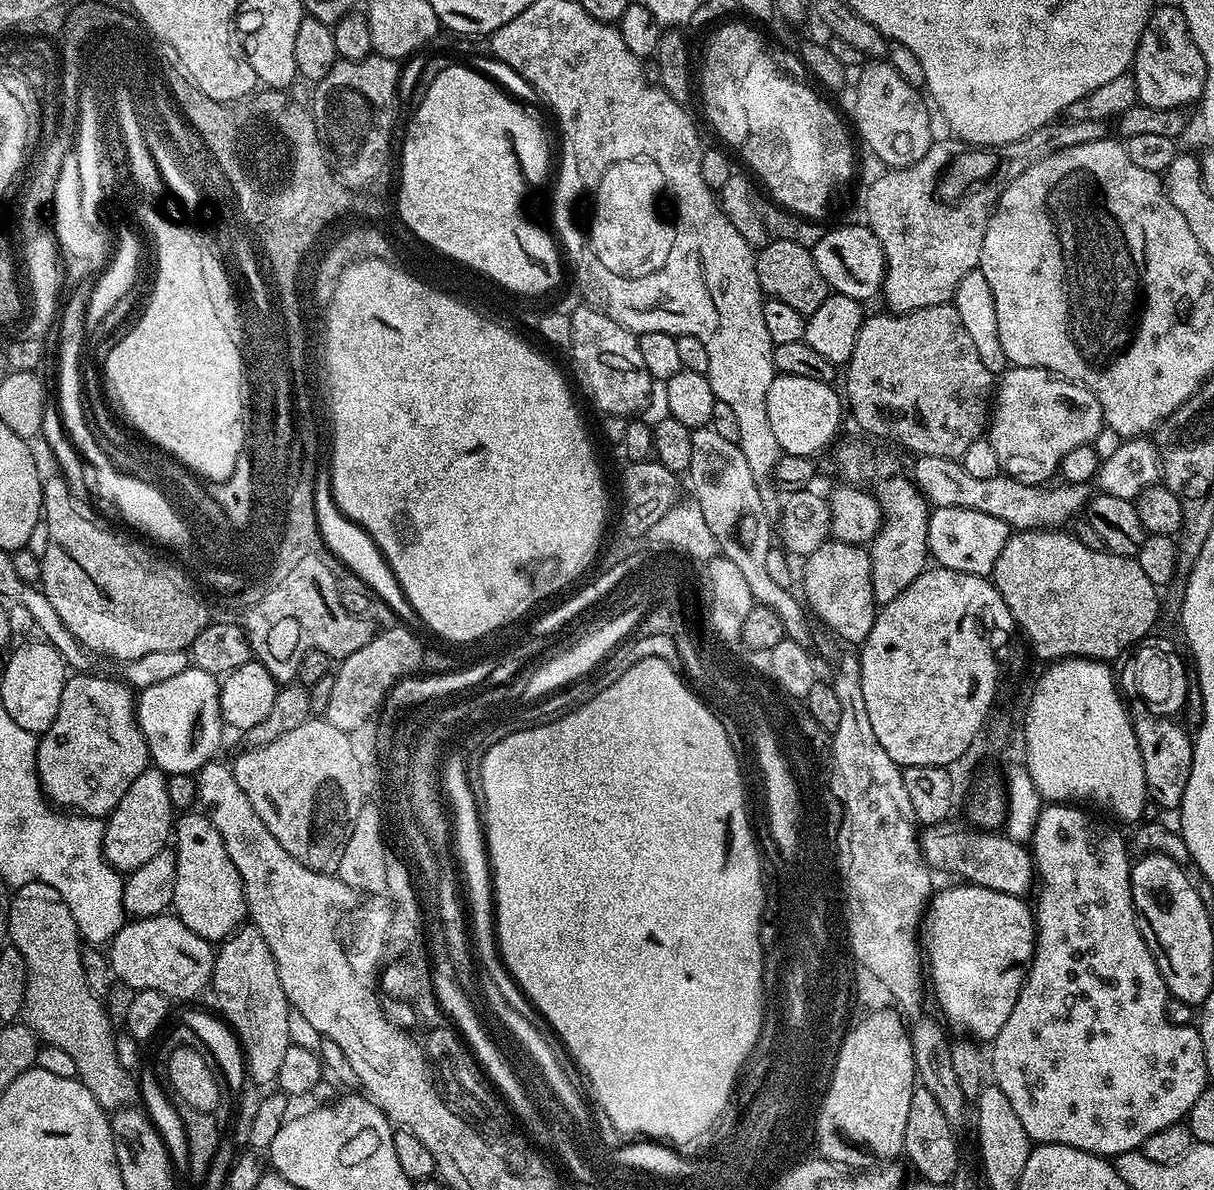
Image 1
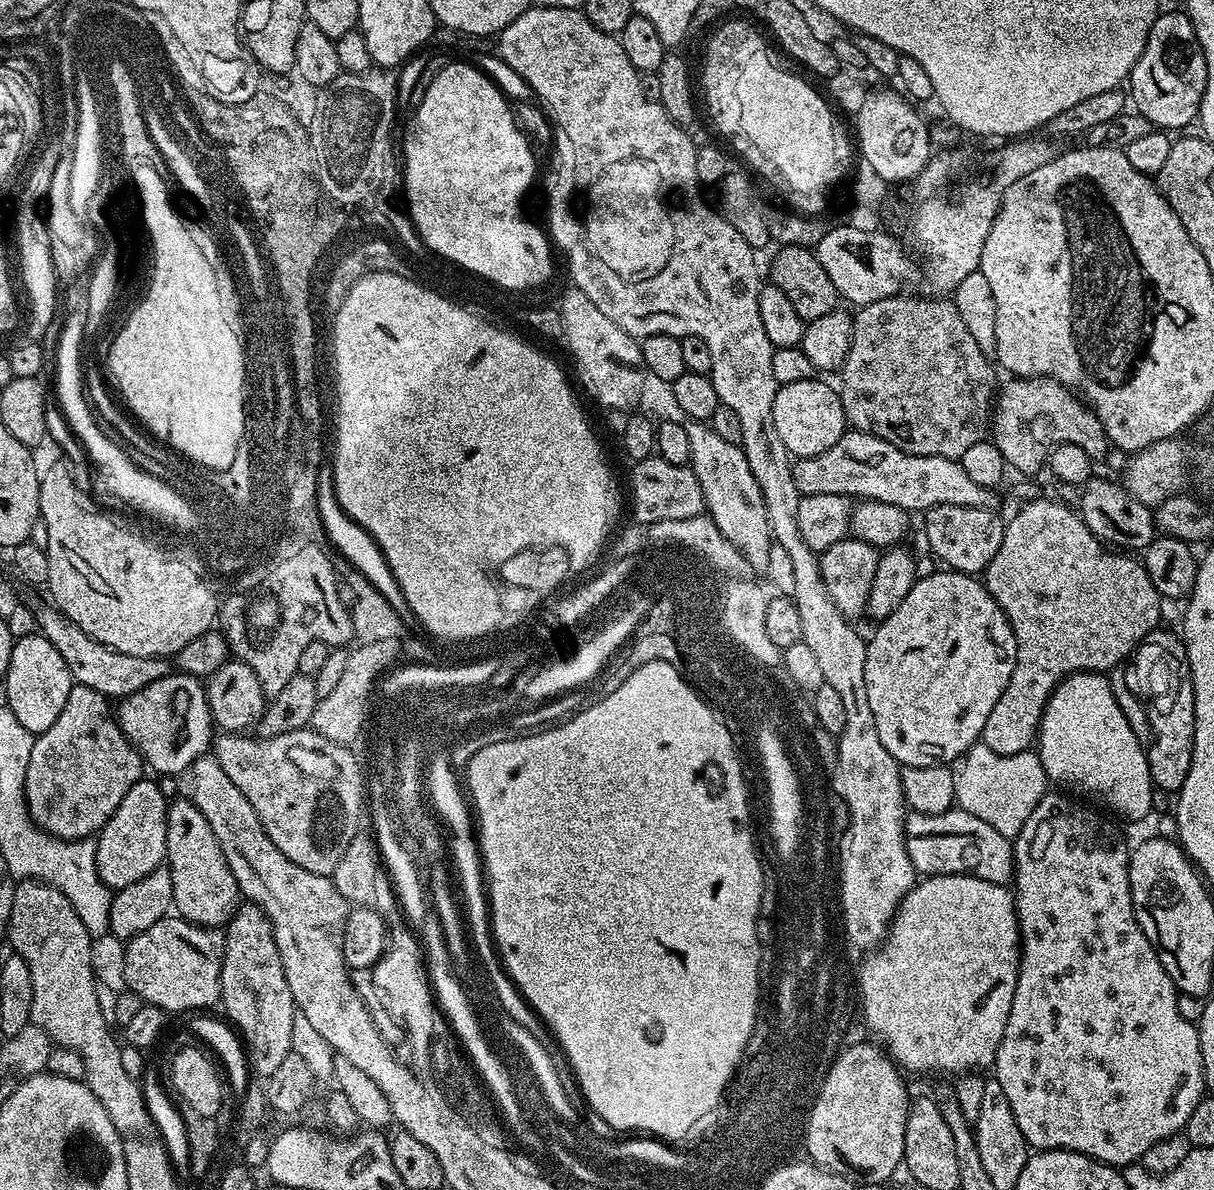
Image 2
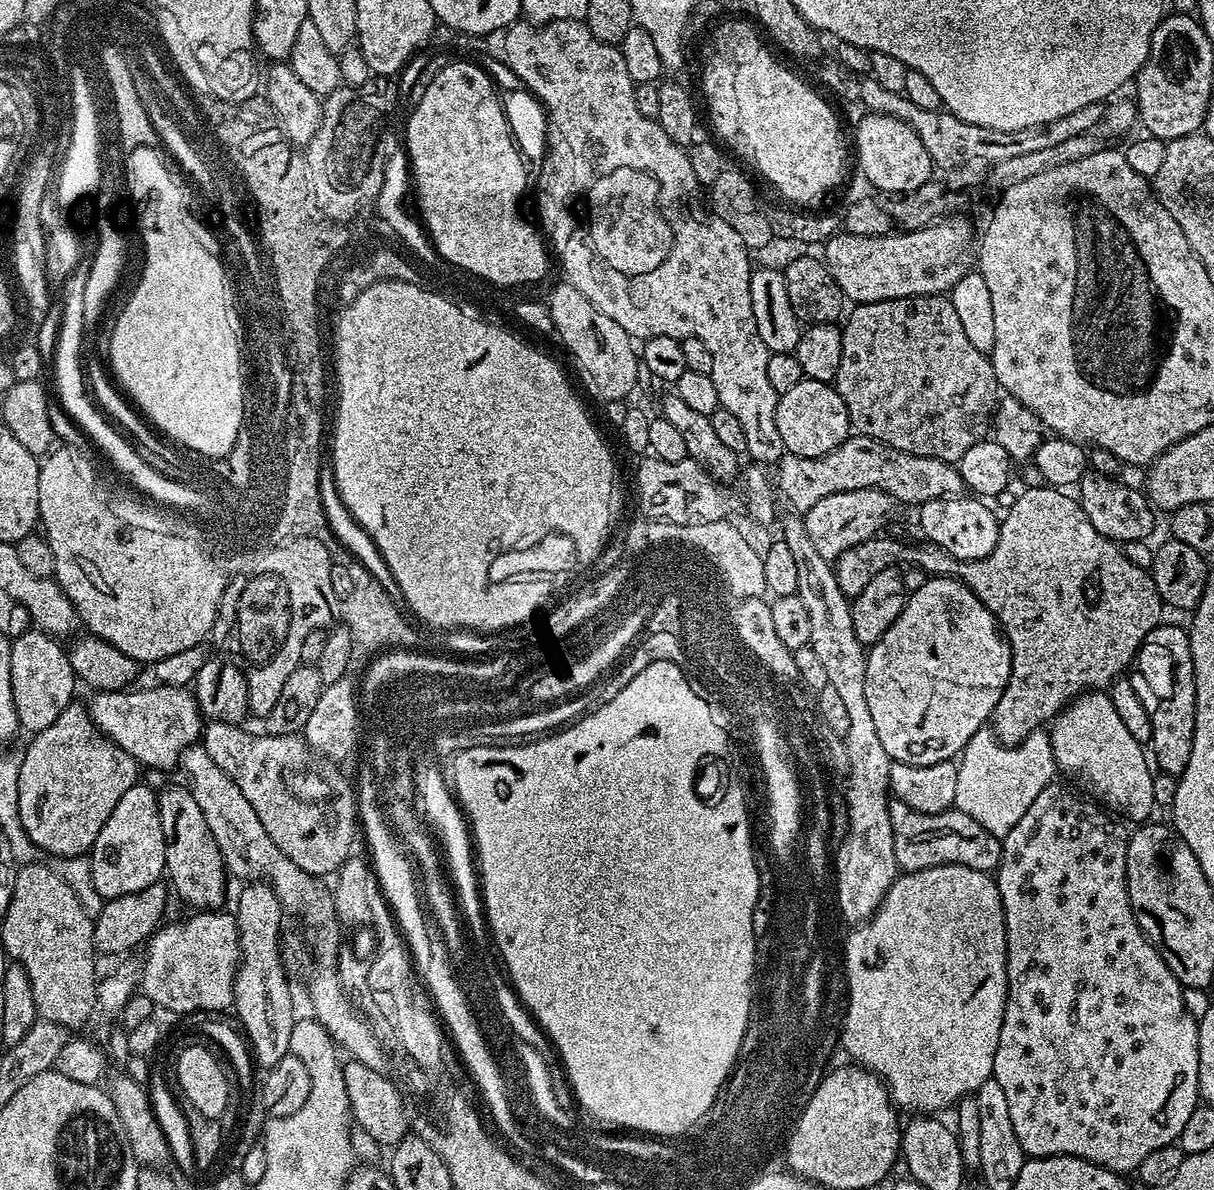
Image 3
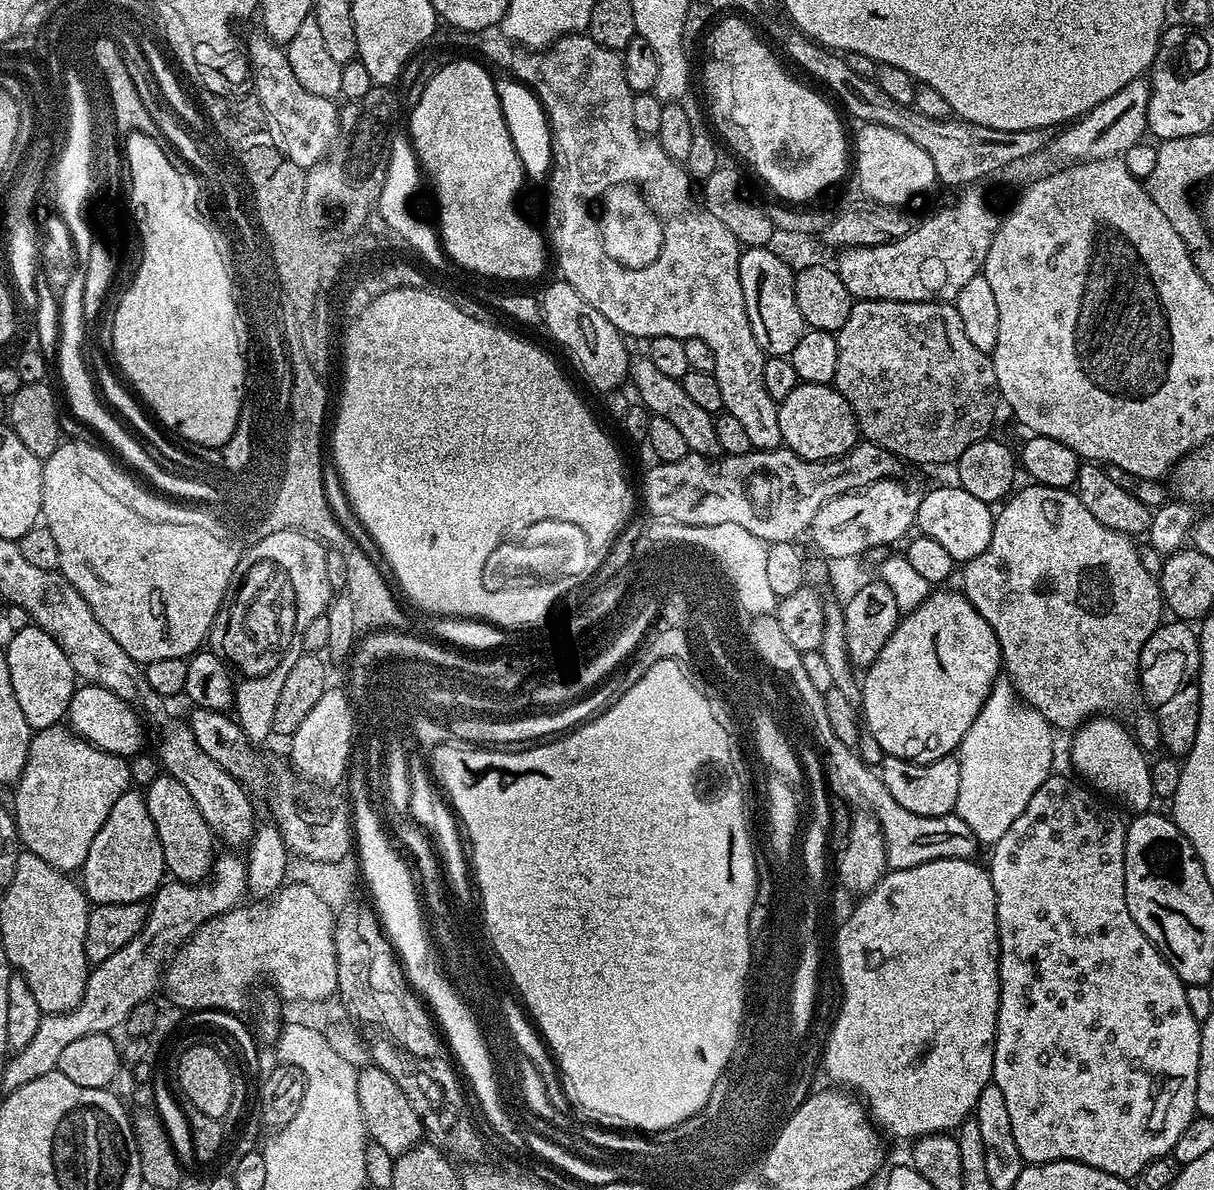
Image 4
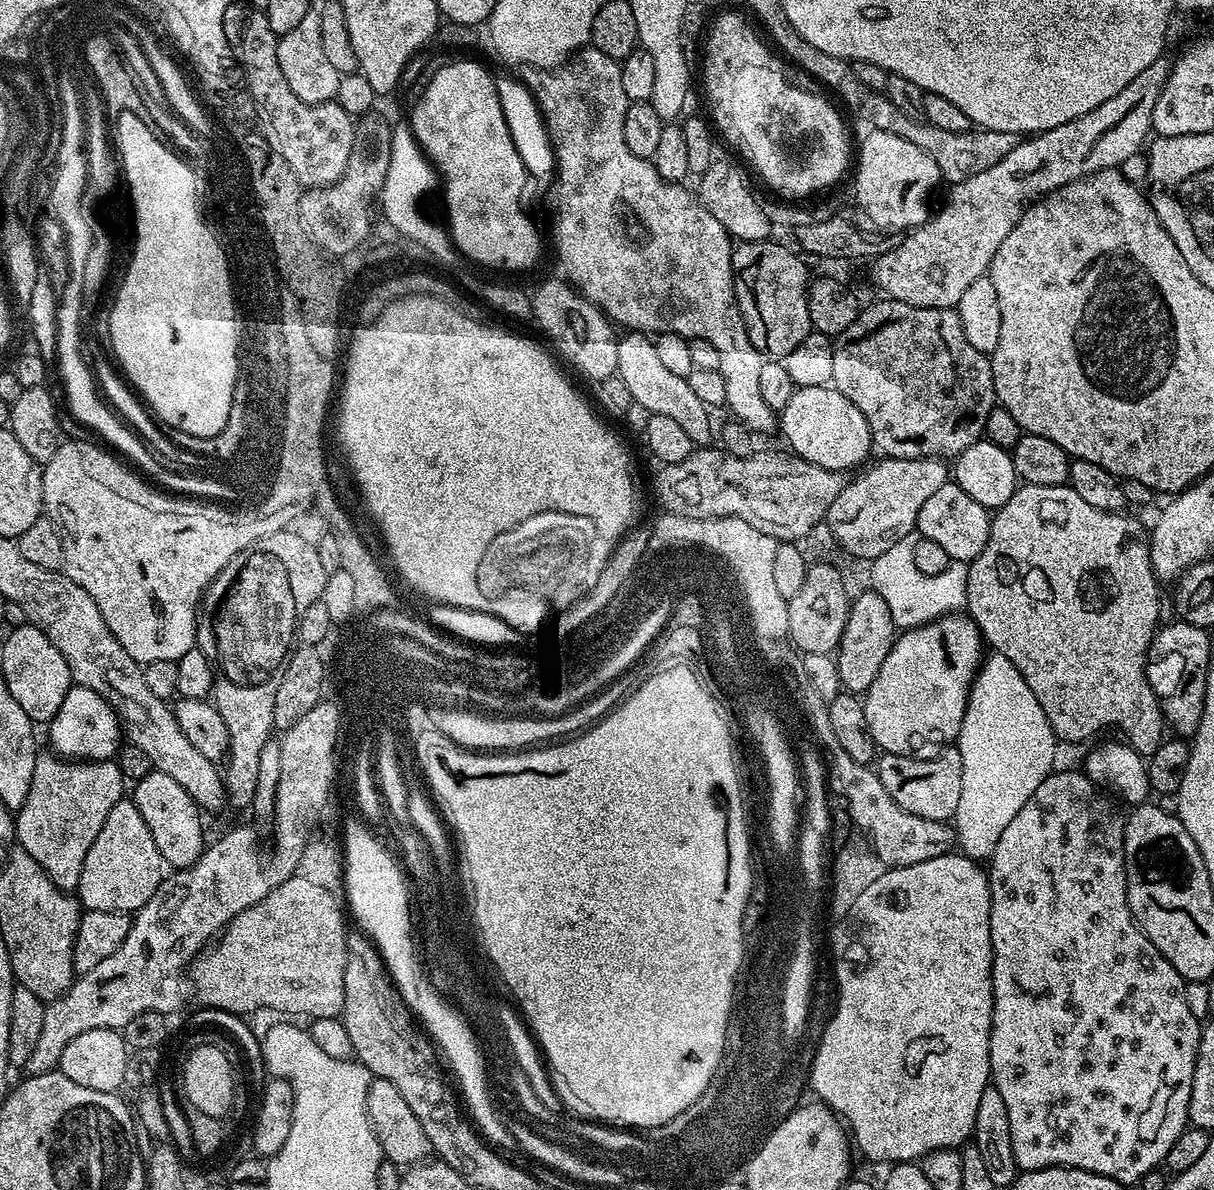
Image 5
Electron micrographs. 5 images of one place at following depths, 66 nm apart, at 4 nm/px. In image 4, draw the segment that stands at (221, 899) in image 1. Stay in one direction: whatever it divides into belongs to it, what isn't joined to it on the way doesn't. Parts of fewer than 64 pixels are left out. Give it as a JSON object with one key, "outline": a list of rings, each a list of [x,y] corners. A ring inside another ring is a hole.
{"outline":[[[162,774],[147,784],[144,801],[146,810],[150,810],[150,818],[154,818],[158,842],[162,842],[165,869],[175,879],[183,880],[186,884],[201,883],[212,870],[214,834],[206,818],[202,818],[202,810],[198,810],[194,797],[187,792],[186,786],[182,786],[182,782],[178,782],[178,778]]]}

